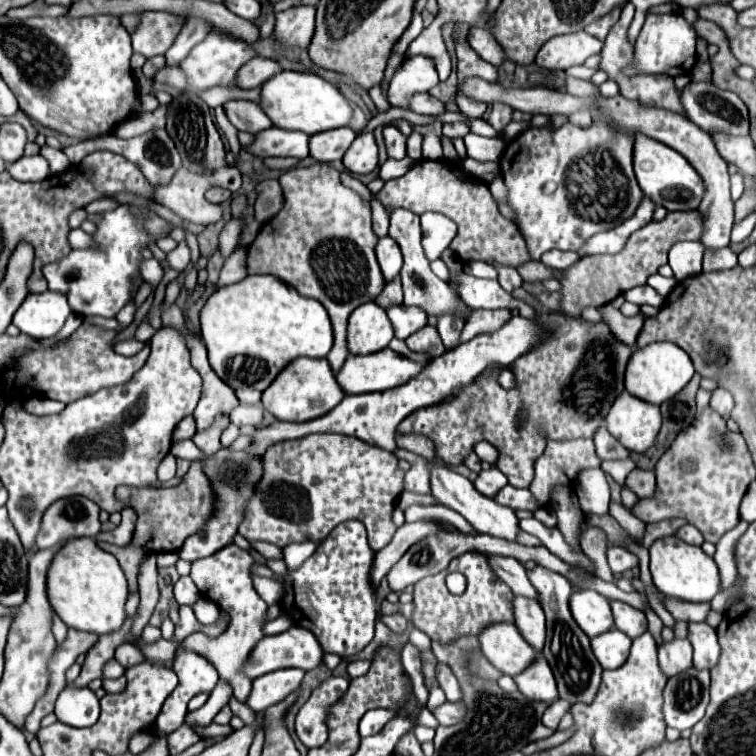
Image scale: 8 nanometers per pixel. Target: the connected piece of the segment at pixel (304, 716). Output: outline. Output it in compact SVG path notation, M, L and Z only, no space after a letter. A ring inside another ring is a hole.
M329 677L311 693L309 701L299 709L295 731L307 749L321 747L327 741L327 709L343 697L347 687L349 679Z

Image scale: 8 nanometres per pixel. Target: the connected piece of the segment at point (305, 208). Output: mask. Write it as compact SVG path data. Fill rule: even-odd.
M315 163L311 167L289 169L279 177L285 195L285 207L261 229L257 239L245 249L247 275L275 275L283 283L295 287L301 295L317 299L329 313L333 323L335 343L327 361L337 373L349 355L347 349L347 319L355 307L367 301L375 301L383 291L385 281L375 257L375 245L379 237L371 229L371 207L351 189L341 185L339 171L327 163Z

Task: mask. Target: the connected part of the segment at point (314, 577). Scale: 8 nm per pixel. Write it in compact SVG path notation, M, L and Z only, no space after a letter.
M343 521L339 523L315 549L315 553L297 569L287 571L283 577L283 599L281 609L287 609L285 613L305 629L311 629L315 633L319 645L325 653L337 653L339 657L351 657L357 655L375 633L375 591L369 583L369 567L373 561L373 551L367 543L367 531L361 521Z

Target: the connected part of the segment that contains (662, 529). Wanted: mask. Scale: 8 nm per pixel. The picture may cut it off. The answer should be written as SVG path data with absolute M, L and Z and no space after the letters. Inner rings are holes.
M671 519L671 521L657 521L657 523L647 523L645 525L645 535L643 541L635 541L641 547L651 547L651 543L659 537L667 537L667 535L675 535L679 527L683 527L687 521L679 521L679 519Z

